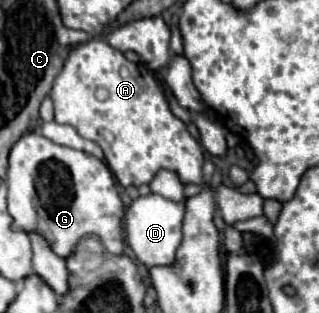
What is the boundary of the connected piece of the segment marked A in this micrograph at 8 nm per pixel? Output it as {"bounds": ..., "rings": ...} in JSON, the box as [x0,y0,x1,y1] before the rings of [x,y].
{"bounds":[50,37,204,187],"rings":[[[92,37],[68,53],[50,97],[54,101],[54,121],[68,123],[82,137],[96,141],[122,187],[150,183],[164,169],[164,157],[172,157],[166,169],[174,171],[184,185],[202,183],[204,151],[188,133],[186,123],[172,115],[154,73],[142,63],[128,61],[104,39]]]}

